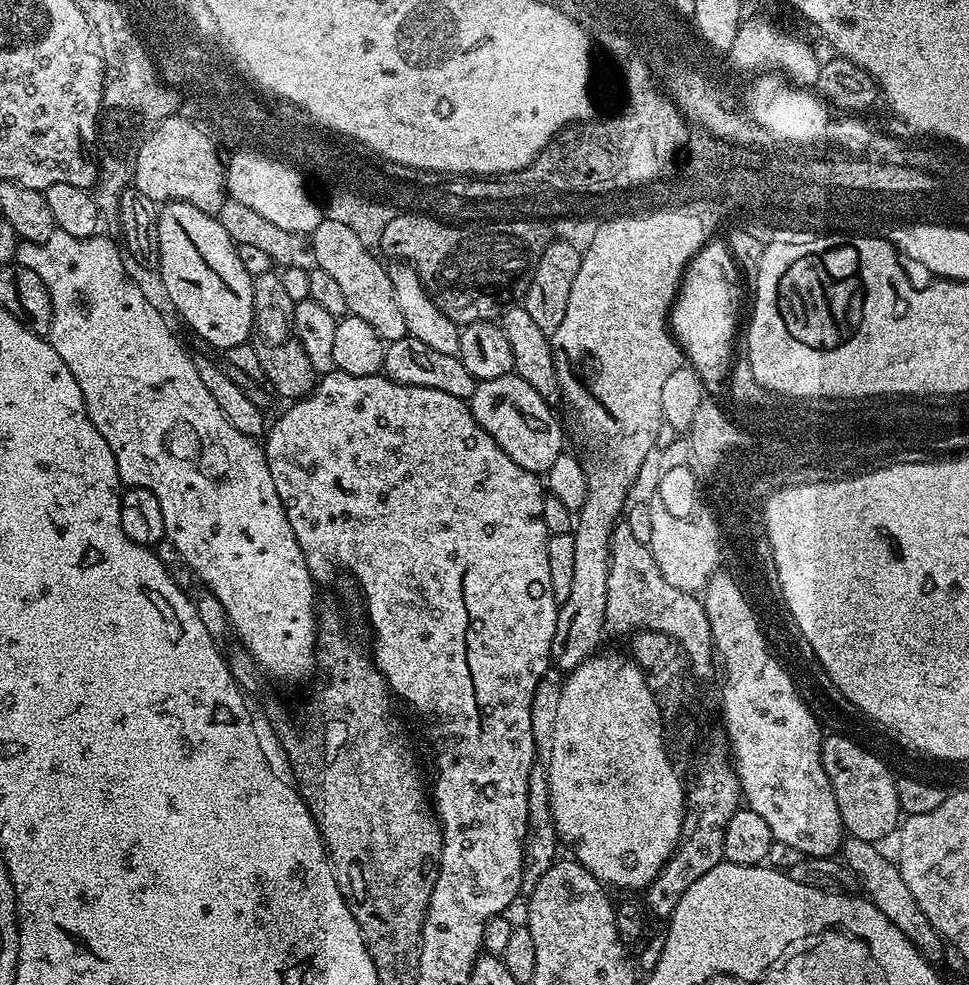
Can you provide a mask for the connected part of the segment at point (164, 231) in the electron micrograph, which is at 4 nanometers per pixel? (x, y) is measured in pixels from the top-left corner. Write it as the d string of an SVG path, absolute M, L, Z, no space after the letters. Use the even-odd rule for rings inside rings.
M170 200L161 203L156 218L156 235L154 243L160 251L158 275L164 283L164 292L176 312L209 344L212 348L227 350L239 344L249 343L252 334L252 275L242 266L238 258L236 245L222 230L219 219L213 213L198 210L190 202Z

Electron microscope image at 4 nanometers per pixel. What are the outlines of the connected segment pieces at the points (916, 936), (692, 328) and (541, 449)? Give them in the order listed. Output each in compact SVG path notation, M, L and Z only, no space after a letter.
M845 839L842 845L843 863L856 880L860 879L867 899L871 900L874 906L878 906L878 910L882 910L882 914L886 914L886 918L890 918L890 922L894 922L894 926L898 926L898 930L906 934L906 938L910 938L913 946L926 959L939 962L944 956L943 948L946 948L944 937L938 934L938 930L934 930L930 918L922 914L922 906L918 906L914 894L910 894L906 882L902 882L899 863L893 857L891 860L890 857L883 856L876 848L879 847L871 840Z
M711 239L696 251L696 257L688 261L680 291L672 304L670 327L685 361L697 372L705 386L722 385L729 379L733 365L732 339L736 336L736 315L740 312L740 288L736 283L742 279L729 245Z
M513 371L502 378L479 381L470 401L472 417L478 426L482 426L482 430L486 430L486 434L490 434L490 438L494 438L494 442L498 442L498 446L502 446L522 470L537 474L548 473L558 454L566 448L564 432L548 404L551 403L545 396L538 394L530 382Z

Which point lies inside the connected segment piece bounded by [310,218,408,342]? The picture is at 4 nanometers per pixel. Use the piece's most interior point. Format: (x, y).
(363, 277)

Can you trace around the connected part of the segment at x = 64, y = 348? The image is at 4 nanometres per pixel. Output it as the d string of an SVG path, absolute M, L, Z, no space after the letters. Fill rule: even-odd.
M59 230L50 234L46 242L35 244L29 240L17 243L15 263L22 268L34 270L42 282L46 282L46 290L50 290L52 299L52 330L50 343L52 349L70 366L70 374L74 374L74 382L78 382L78 390L82 390L84 405L88 411L90 422L106 438L110 450L114 454L114 462L118 466L121 485L130 488L145 488L158 498L162 506L164 519L164 534L166 539L177 547L178 554L187 562L191 573L197 581L200 580L205 589L214 594L222 602L228 621L234 629L235 635L240 635L242 643L248 647L253 661L261 666L267 666L272 671L273 678L280 676L303 676L308 669L308 660L312 660L312 612L308 612L308 576L304 572L304 562L300 560L301 550L298 550L298 538L294 538L294 530L290 530L290 522L284 513L282 498L278 498L278 490L274 490L274 478L270 478L270 466L266 466L264 449L253 437L242 434L230 426L226 414L218 410L218 402L210 398L210 390L202 386L202 378L198 378L196 361L186 349L180 345L178 337L172 333L170 325L164 321L164 316L148 301L148 296L132 281L128 273L129 265L125 257L116 249L116 244L108 236L97 234L86 238L74 238L70 234Z

